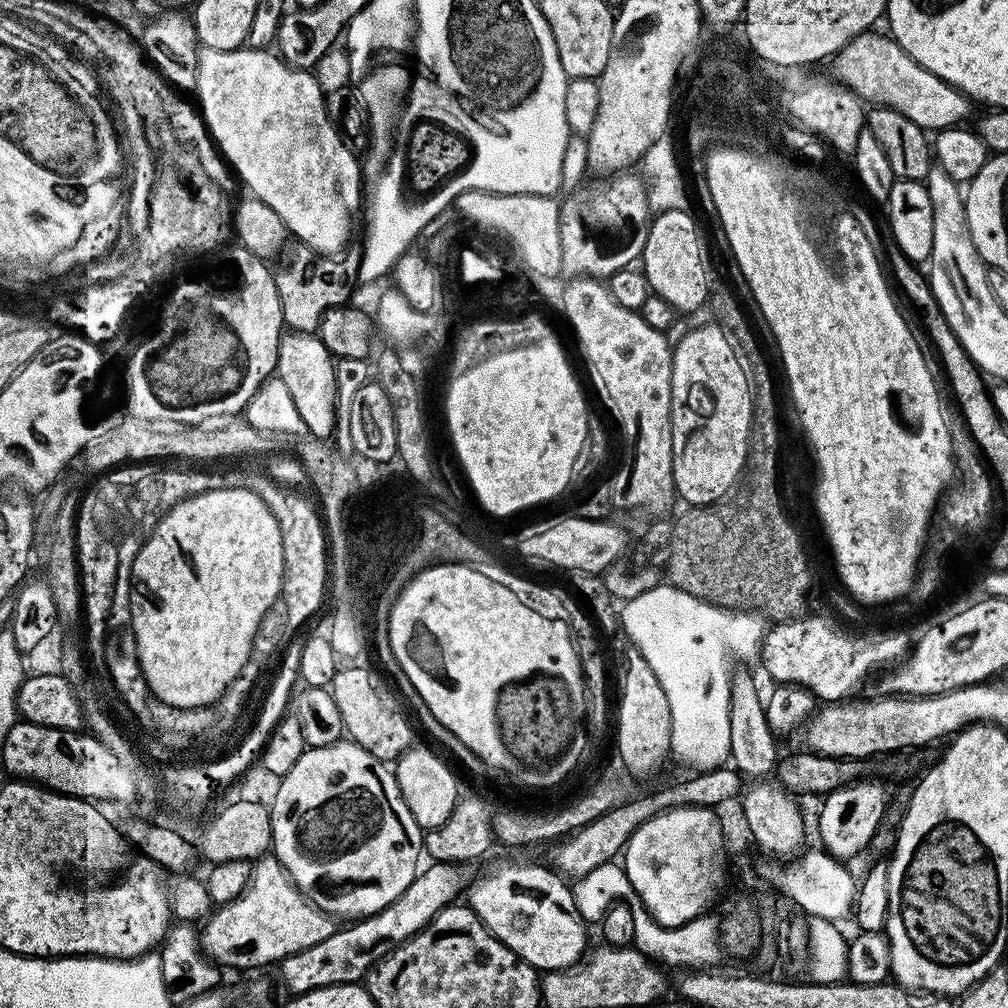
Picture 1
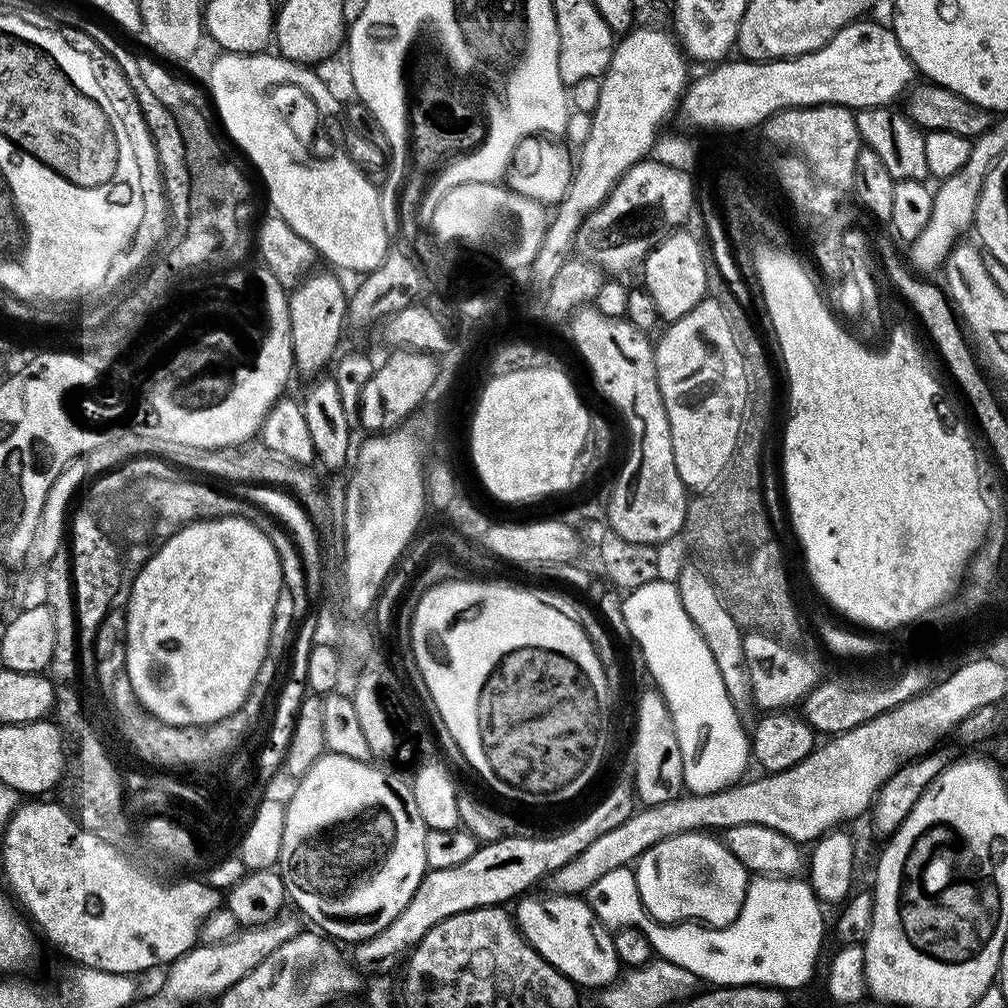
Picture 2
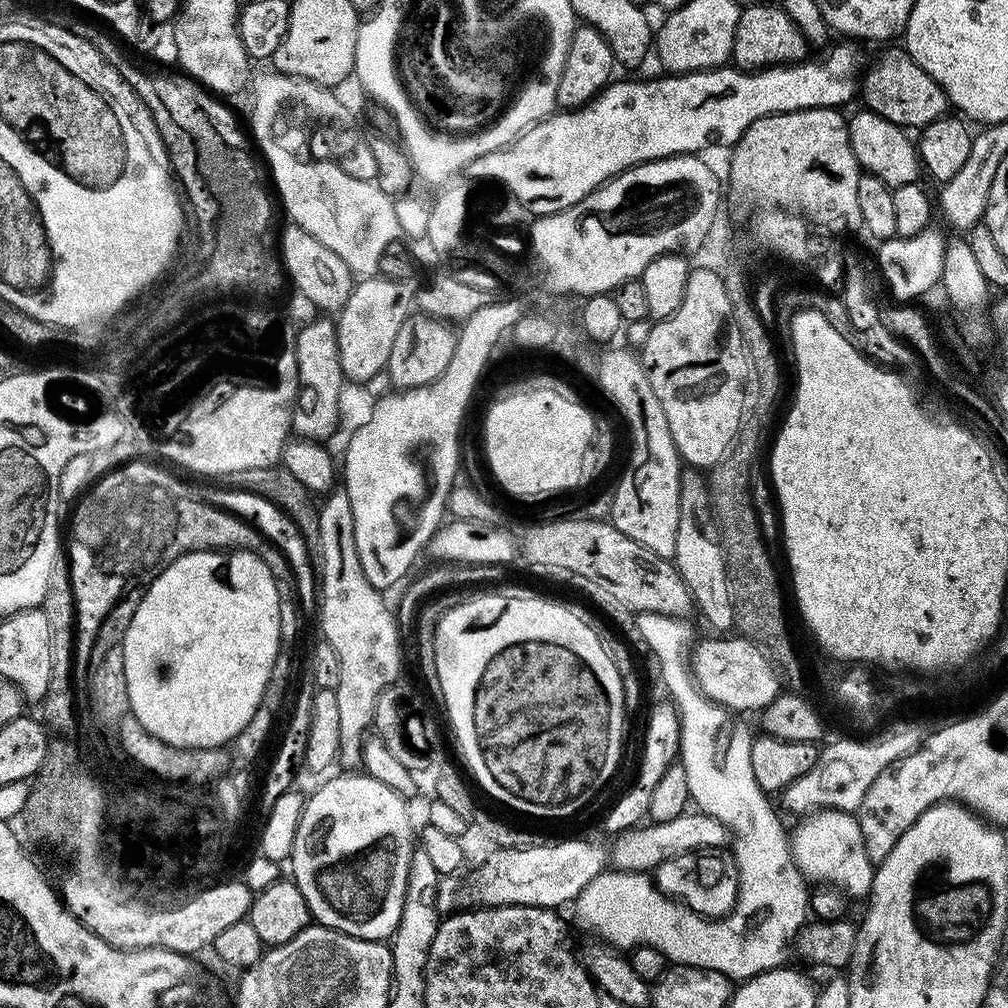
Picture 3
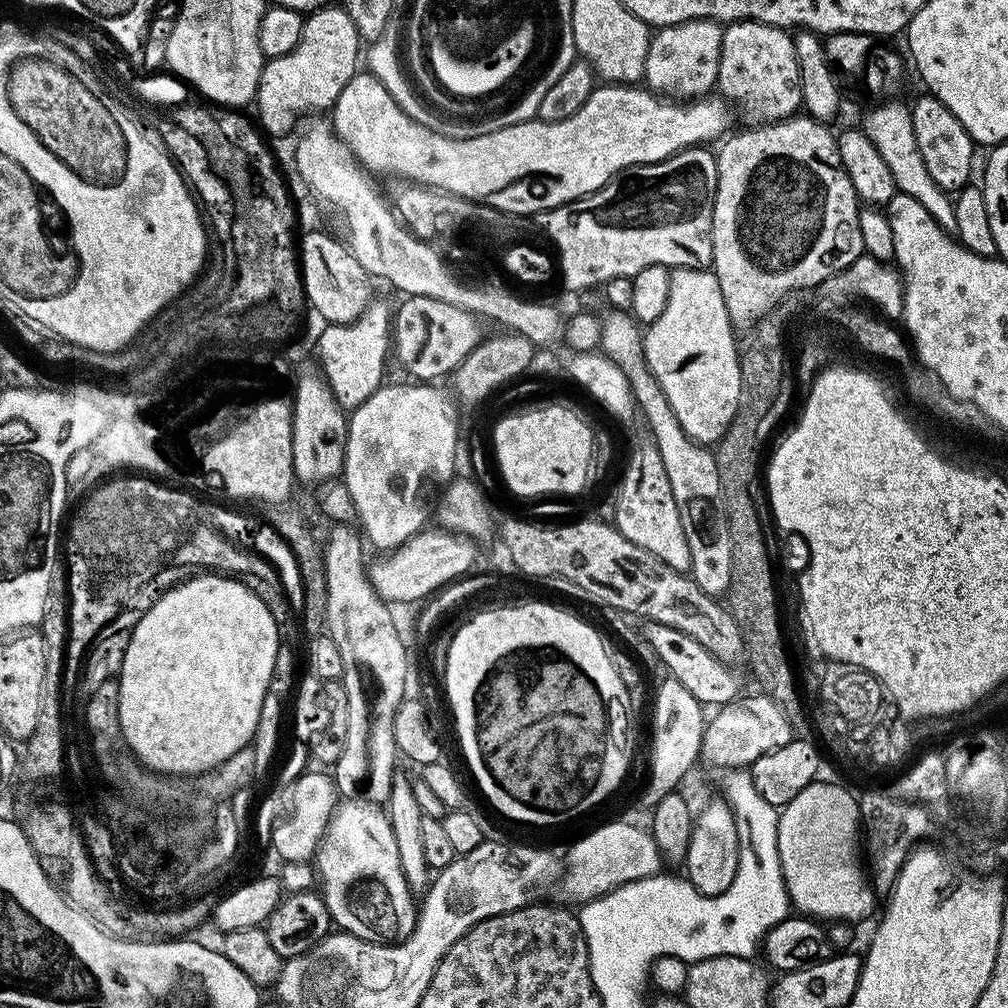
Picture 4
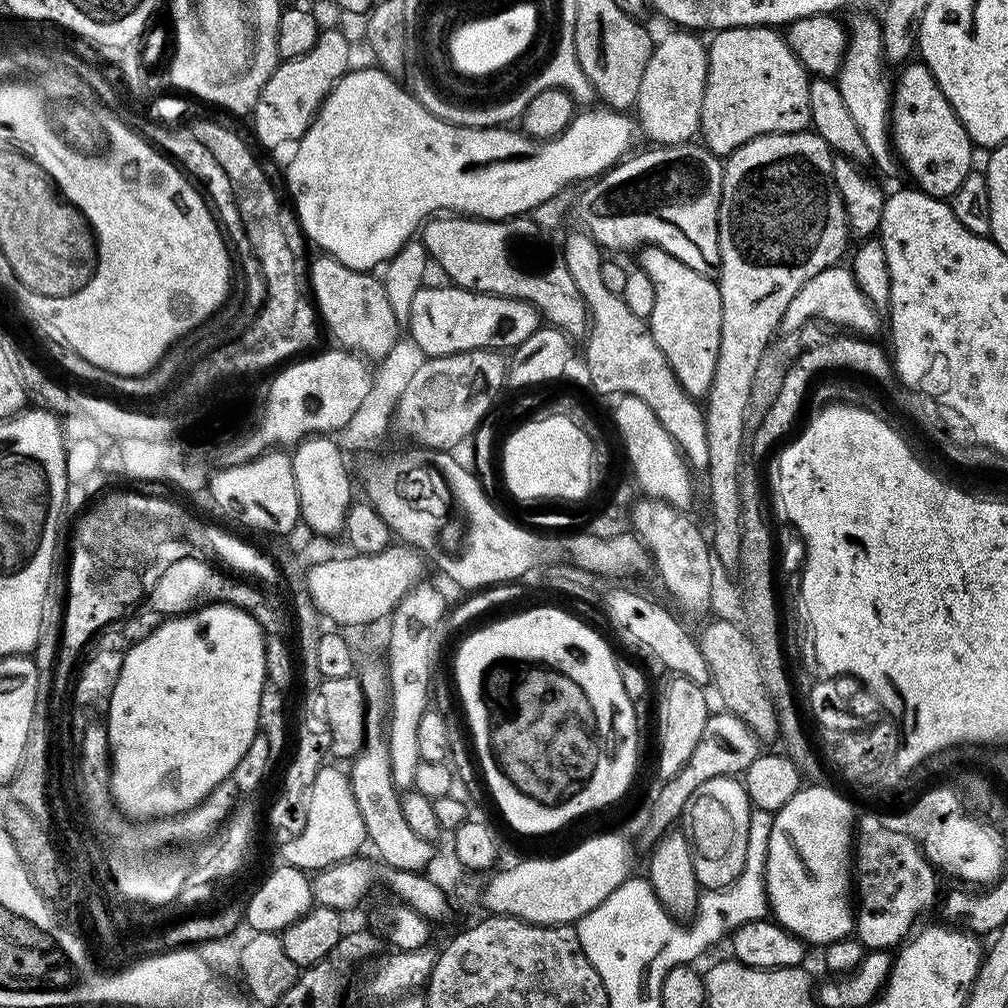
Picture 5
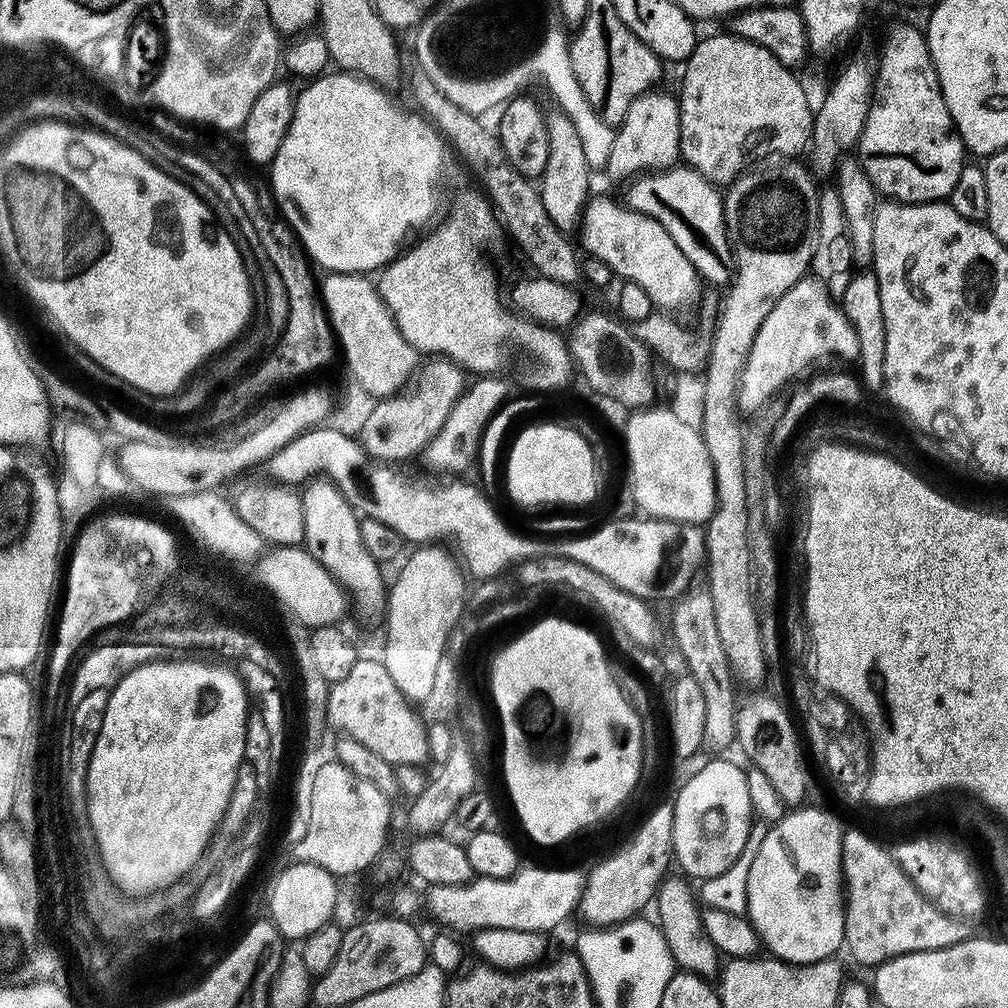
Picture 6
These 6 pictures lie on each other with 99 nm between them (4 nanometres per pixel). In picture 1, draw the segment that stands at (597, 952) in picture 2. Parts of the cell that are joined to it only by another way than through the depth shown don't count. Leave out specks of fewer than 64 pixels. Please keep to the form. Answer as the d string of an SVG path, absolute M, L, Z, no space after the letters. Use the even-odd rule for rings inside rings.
M502 866L492 874L473 881L469 887L468 906L484 925L491 930L503 944L514 950L520 958L537 971L564 971L575 967L585 955L585 923L580 918L569 883L553 869L542 866Z

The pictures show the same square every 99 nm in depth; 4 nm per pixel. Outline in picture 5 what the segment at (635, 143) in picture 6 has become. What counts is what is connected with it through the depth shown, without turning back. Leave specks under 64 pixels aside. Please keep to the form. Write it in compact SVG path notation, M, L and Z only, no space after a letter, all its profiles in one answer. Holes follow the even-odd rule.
M672 30L655 41L634 105L638 128L656 146L680 146L700 131L700 107L708 81L708 50L695 31Z

